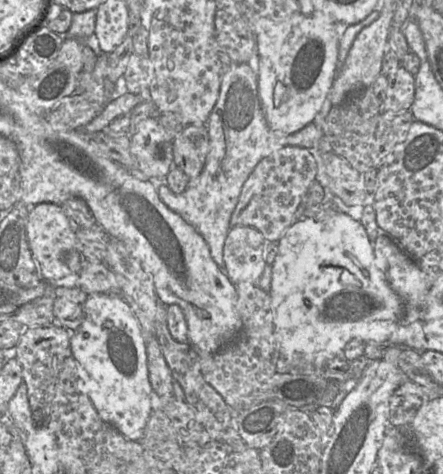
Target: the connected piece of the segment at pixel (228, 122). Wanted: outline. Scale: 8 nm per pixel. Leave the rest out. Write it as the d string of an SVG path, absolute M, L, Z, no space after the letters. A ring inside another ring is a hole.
M248 63L234 64L222 75L219 96L206 127L209 134L209 150L199 177L190 182L181 194L173 193L164 182L157 182L157 192L167 207L201 234L219 269L226 269L223 259L224 242L230 229L232 213L250 173L262 159L286 145L317 149L322 140L322 131L314 121L295 133L286 134L272 130L261 106L257 73Z

